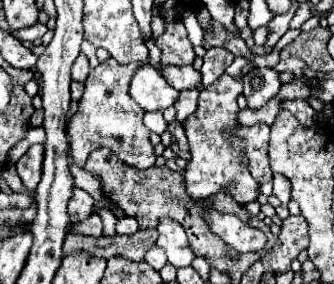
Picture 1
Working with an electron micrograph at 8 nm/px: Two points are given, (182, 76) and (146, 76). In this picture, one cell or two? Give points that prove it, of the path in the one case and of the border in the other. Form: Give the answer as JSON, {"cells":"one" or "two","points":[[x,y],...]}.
{"cells":"two","points":[[163,69],[164,76],[166,76],[166,80],[180,92]]}

